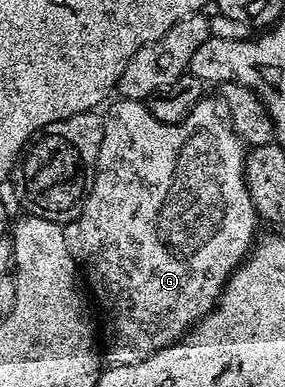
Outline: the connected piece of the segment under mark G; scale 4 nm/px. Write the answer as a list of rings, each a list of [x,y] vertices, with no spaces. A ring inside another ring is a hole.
[[[211,97],[201,99],[196,104],[196,108],[180,123],[158,121],[158,117],[151,115],[147,106],[138,99],[117,98],[115,102],[116,104],[109,109],[108,115],[106,114],[104,119],[102,149],[98,149],[96,175],[92,178],[92,188],[79,206],[80,215],[78,218],[71,219],[64,227],[64,236],[66,237],[66,245],[72,256],[76,258],[83,278],[85,275],[89,285],[92,286],[93,296],[91,295],[91,298],[94,303],[94,298],[96,298],[96,303],[100,306],[101,313],[104,314],[102,335],[103,338],[104,335],[108,338],[107,358],[109,355],[112,358],[109,360],[113,364],[128,365],[150,357],[158,349],[169,347],[216,306],[220,292],[223,291],[225,283],[228,282],[229,275],[244,262],[254,246],[254,240],[257,238],[256,219],[258,220],[258,212],[248,192],[245,144],[240,136],[232,130],[225,108],[219,102],[216,104]]]

